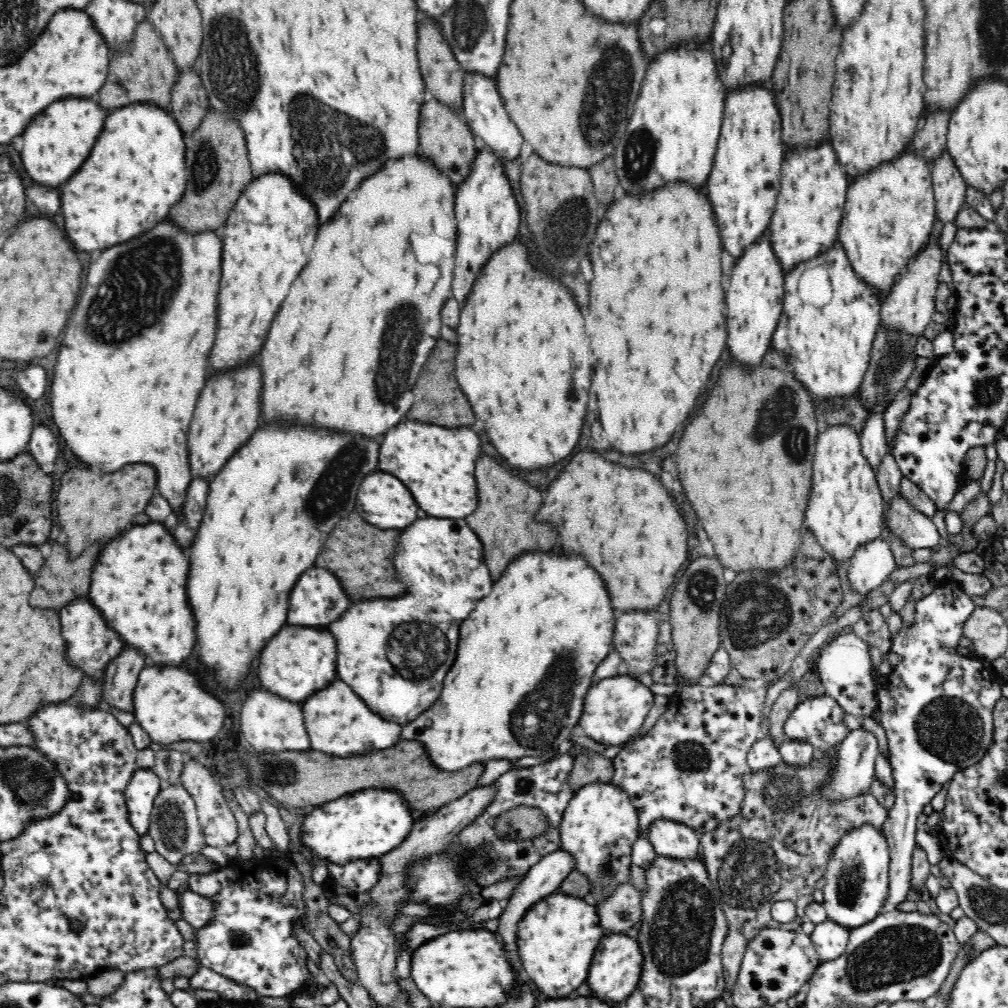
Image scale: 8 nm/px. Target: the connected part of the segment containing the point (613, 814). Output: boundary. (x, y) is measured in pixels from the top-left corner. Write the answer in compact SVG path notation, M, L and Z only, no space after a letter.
M611 781L590 783L575 791L560 822L560 845L570 853L574 871L590 881L586 898L597 909L604 898L610 898L618 886L631 883L632 846L639 838L640 821L629 796Z

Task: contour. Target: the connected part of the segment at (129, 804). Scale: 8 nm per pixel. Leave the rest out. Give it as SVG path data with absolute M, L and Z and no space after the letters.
M138 768L136 772L132 775L130 782L125 790L125 801L126 807L129 810L128 819L130 820L130 825L136 830L136 833L143 837L149 833L150 824L152 820L152 808L154 807L154 800L158 796L162 788L161 780L159 776L152 768Z

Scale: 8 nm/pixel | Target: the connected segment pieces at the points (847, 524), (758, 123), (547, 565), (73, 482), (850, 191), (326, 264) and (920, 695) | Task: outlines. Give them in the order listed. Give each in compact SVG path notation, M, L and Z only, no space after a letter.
M846 424L821 427L816 438L811 490L804 525L837 566L849 566L856 548L881 536L883 498L877 472L861 451L856 431Z
M742 86L725 94L723 122L718 146L712 164L712 172L704 188L708 188L708 198L712 202L716 224L723 250L737 260L768 231L776 200L778 198L781 168L785 158L786 146L781 137L781 118L775 103L775 93L767 86Z
M524 552L462 622L458 654L444 678L440 698L402 728L402 738L420 740L431 763L446 772L458 772L476 762L548 754L568 740L579 722L584 696L593 685L594 670L610 652L606 644L613 640L612 634L614 612L608 592L586 560L556 552Z
M128 464L112 474L94 474L90 470L68 470L62 480L58 498L55 498L58 522L68 536L66 546L72 560L90 544L116 538L120 532L134 528L134 516L144 512L157 491L156 472L146 464Z
M906 146L892 162L872 168L868 174L849 179L838 241L842 243L853 271L884 300L906 264L930 242L934 230L935 194L932 162Z
M421 152L414 154L414 158L402 158L402 160L390 160L388 166L384 166L380 172L376 172L372 178L364 180L360 188L356 188L356 192L352 192L352 196L348 196L348 200L340 206L340 210L336 212L334 220L330 220L328 224L320 226L320 232L316 236L316 244L314 244L314 250L312 250L312 256L310 256L310 262L306 264L306 268L300 272L300 276L296 278L296 284L292 284L292 290L288 294L288 298L284 300L282 308L280 308L280 314L276 314L276 320L272 322L270 326L270 332L268 332L268 340L262 348L262 354L260 354L260 366L262 366L262 420L264 422L298 422L298 424L304 424L304 426L314 426L314 428L326 428L326 430L332 430L332 432L340 432L340 434L362 434L362 436L370 436L370 438L376 438L380 434L384 434L386 430L390 430L392 426L396 426L404 416L406 412L412 408L414 404L414 396L412 396L412 388L416 384L417 378L420 376L420 370L422 366L426 364L430 352L434 350L438 338L440 338L440 328L442 328L442 320L440 320L440 310L444 306L444 302L452 296L452 274L454 274L454 252L456 252L456 218L454 218L454 190L453 186L456 186L447 174L441 172L439 168L434 166L431 160L426 158L420 158L424 156Z
M948 579L946 583L935 585L932 593L918 599L915 620L909 626L903 626L891 639L891 652L902 660L893 667L889 675L883 677L881 684L875 685L878 699L876 721L884 728L889 748L889 763L894 779L895 803L889 811L883 832L890 847L889 893L880 912L897 908L903 900L911 896L911 862L917 846L915 842L918 830L918 816L923 813L926 804L940 792L943 784L952 780L956 772L976 764L988 752L994 740L994 704L1002 698L1004 680L994 672L991 661L961 655L958 653L960 640L964 638L964 624L974 613L971 596L968 596L958 581Z

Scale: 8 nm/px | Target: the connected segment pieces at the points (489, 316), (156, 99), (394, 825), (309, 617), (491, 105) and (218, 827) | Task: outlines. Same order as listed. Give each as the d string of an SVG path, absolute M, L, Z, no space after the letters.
M514 240L494 252L492 260L488 260L480 272L476 286L472 288L472 296L468 296L462 308L460 326L456 328L456 378L461 392L468 396L476 418L484 422L486 436L494 448L498 448L496 452L504 456L502 460L518 470L544 470L568 460L576 452L572 446L582 434L582 420L588 412L586 404L592 364L590 342L574 298L548 274L540 272L540 276L530 276L532 268L526 260L528 250L520 240Z
M146 18L136 26L136 32L128 48L124 52L113 52L109 68L108 80L98 92L100 106L122 108L134 102L148 102L163 109L169 108L172 88L178 78L178 68L172 53Z
M397 790L356 792L308 812L301 826L301 843L310 852L316 853L316 856L338 866L354 860L372 860L402 845L416 822L412 813L412 809Z
M312 568L300 576L296 588L290 596L290 610L288 610L288 624L294 626L316 626L328 628L334 620L338 620L350 608L350 600L334 573L325 568Z
M464 72L464 92L462 116L476 141L487 146L502 162L512 162L520 156L523 136L517 126L510 121L509 114L504 108L504 101L496 90L496 82L479 72Z
M193 758L184 764L180 775L180 783L194 799L199 824L207 846L223 850L225 847L230 846L230 844L236 844L236 839L239 836L238 822L226 801L226 797L222 795L222 783L218 783L216 777L204 765L198 763Z

